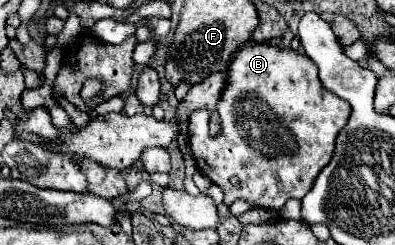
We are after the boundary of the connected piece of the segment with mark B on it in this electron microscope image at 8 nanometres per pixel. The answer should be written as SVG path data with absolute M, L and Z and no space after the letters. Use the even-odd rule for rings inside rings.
M247 41L237 49L227 69L227 91L223 91L223 99L219 99L217 107L221 117L221 135L215 139L209 137L211 111L195 111L189 123L189 147L197 169L223 189L225 205L245 199L255 207L279 211L287 199L303 199L319 171L329 163L335 137L349 119L349 109L347 101L321 87L317 67L307 59L307 55L301 55L291 47ZM231 177L237 177L237 185L231 185Z

